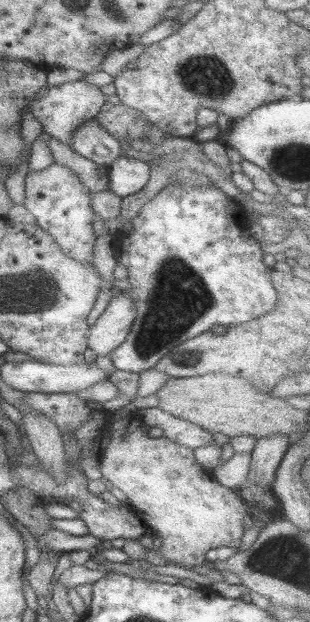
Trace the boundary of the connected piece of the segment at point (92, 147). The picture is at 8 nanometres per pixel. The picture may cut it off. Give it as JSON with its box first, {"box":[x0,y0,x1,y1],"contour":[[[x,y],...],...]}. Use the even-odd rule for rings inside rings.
{"box":[70,118,122,168],"contour":[[[94,118],[75,129],[70,147],[84,159],[107,168],[122,155],[120,141],[102,129]]]}

